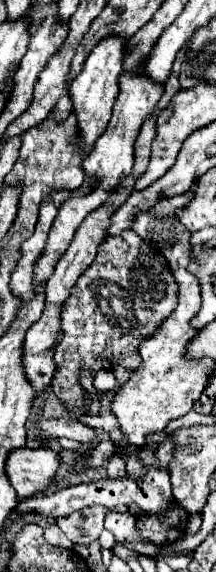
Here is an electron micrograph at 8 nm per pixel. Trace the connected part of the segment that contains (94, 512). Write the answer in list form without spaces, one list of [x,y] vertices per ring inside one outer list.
[[[86,507],[82,511],[60,517],[56,525],[72,543],[90,545],[100,537],[104,529],[104,513],[106,513],[104,507]]]

